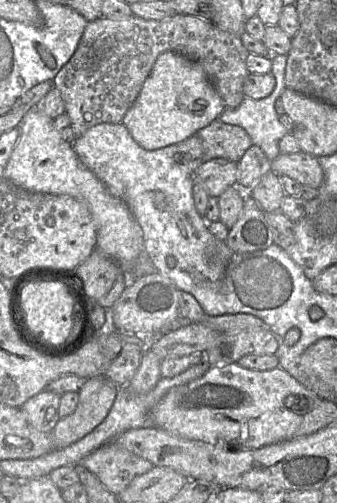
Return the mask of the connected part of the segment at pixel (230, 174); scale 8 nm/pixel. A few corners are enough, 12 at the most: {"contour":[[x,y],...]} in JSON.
{"contour":[[205,160],[194,180],[211,197],[237,186],[237,162]]}

